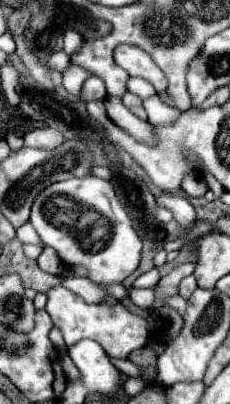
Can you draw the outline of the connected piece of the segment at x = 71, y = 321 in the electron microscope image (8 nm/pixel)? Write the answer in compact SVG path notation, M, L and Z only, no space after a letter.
M61 285L51 287L47 291L47 307L45 309L51 315L53 325L63 333L67 347L75 345L81 339L93 339L105 349L105 353L109 357L115 357L115 359L127 359L133 351L145 347L153 335L151 331L147 331L147 323L141 317L129 313L121 303L111 305L111 307L89 305L79 295L75 295L73 291L69 291Z

